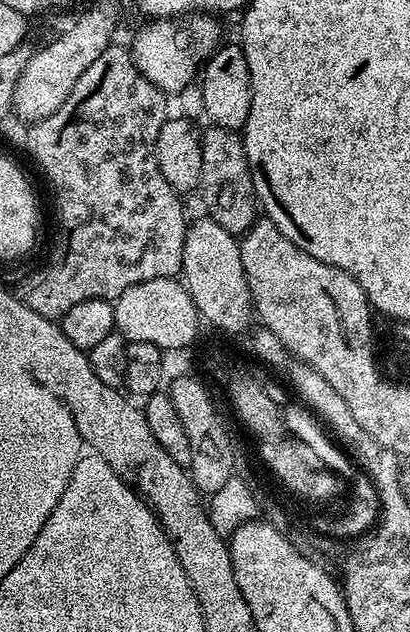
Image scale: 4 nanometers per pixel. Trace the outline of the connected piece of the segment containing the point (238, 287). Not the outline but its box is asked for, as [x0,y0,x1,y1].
[182,216,254,334]

